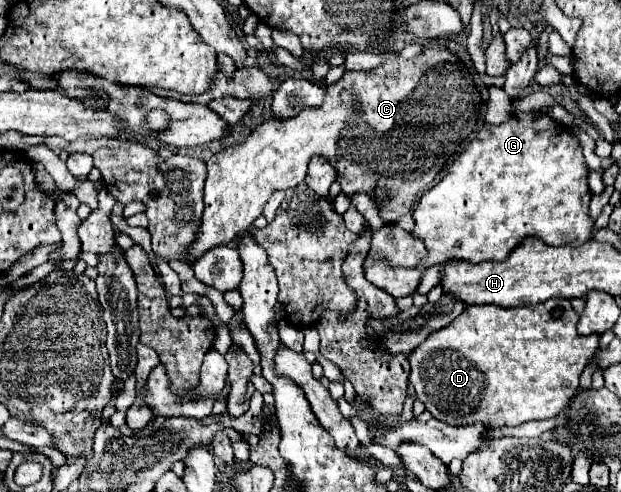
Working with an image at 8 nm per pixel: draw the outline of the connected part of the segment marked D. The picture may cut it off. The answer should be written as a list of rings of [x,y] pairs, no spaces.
[[[549,299],[545,303],[537,303],[537,305],[521,305],[521,307],[499,307],[499,305],[469,305],[463,315],[459,315],[449,327],[439,329],[435,333],[431,333],[421,345],[417,345],[411,353],[409,353],[409,365],[411,365],[411,373],[409,373],[409,383],[415,387],[417,399],[425,405],[425,409],[439,421],[449,423],[449,425],[465,425],[465,423],[473,423],[473,421],[485,421],[491,423],[493,427],[515,427],[515,425],[523,425],[527,421],[533,419],[551,419],[555,417],[559,411],[565,409],[565,405],[569,403],[569,399],[573,397],[573,393],[579,387],[579,375],[583,373],[587,361],[595,355],[595,351],[599,349],[599,335],[587,335],[581,337],[577,335],[577,321],[579,315],[573,311],[569,299]]]

